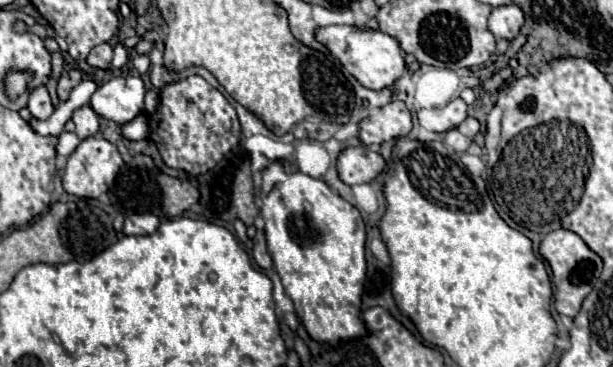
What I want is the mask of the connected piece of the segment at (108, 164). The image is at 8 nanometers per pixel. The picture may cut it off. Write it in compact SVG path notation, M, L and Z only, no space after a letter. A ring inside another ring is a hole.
M91 136L83 140L77 146L77 150L69 156L63 172L63 188L65 192L75 194L79 198L99 198L103 192L109 190L121 166L123 166L123 160L117 146L107 142L103 136Z

